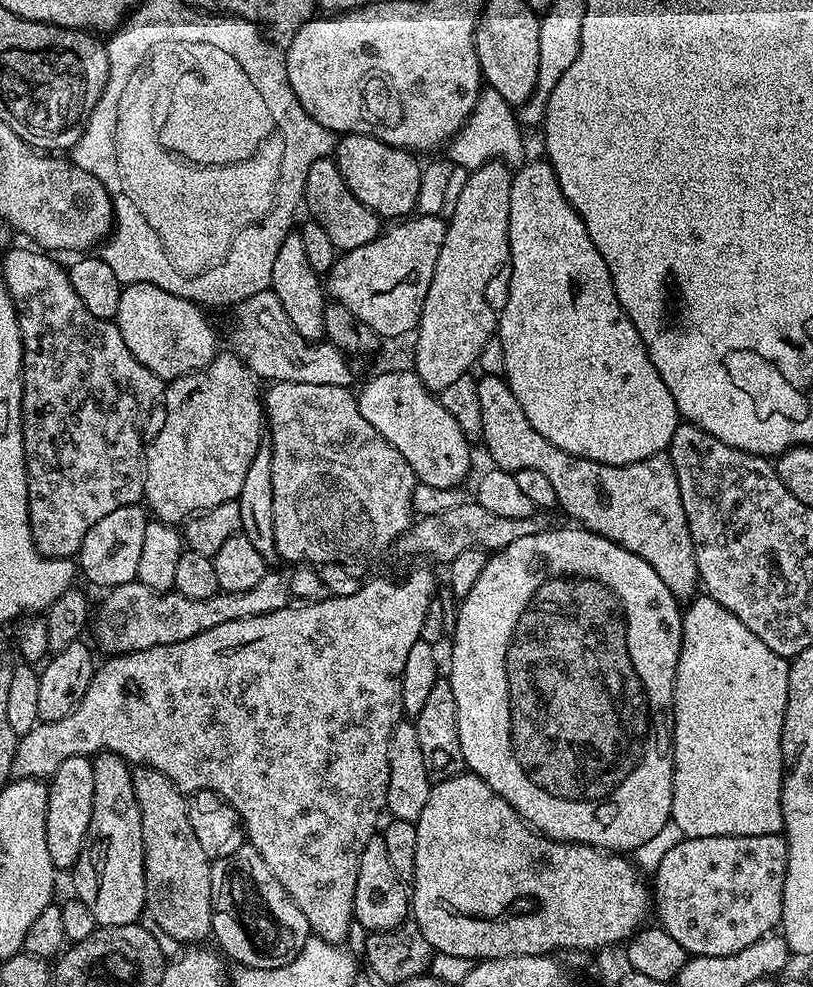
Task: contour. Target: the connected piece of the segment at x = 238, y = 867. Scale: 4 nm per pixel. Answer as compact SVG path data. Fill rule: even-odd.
M245 842L234 854L223 856L212 864L210 874L210 894L212 895L212 936L220 943L219 951L229 961L237 960L237 965L246 968L277 968L294 962L294 958L306 946L310 929L306 922L306 914L294 906L294 898L286 894L282 882L274 878L270 866L262 862L262 854Z

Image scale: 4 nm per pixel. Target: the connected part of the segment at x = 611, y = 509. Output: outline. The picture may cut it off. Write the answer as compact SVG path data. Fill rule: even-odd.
M481 375L476 380L478 399L482 406L482 444L488 447L492 455L491 463L503 472L515 474L518 470L538 470L554 485L554 494L559 511L569 516L569 521L579 527L597 532L608 540L621 544L626 550L638 554L650 566L654 566L654 574L666 582L677 601L688 602L697 595L701 587L698 574L698 562L694 554L694 542L690 538L690 526L686 522L686 510L682 510L682 490L678 490L678 474L674 474L672 459L667 454L651 456L633 464L600 464L597 460L587 460L574 454L566 454L566 450L558 450L554 442L546 442L534 426L530 426L530 418L522 414L522 406L518 406L518 398L510 390L503 376Z

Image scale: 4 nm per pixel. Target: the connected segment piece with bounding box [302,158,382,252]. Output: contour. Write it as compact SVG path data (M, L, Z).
M329 158L314 162L310 166L310 174L306 174L306 186L304 187L303 207L308 208L307 215L330 237L330 242L338 250L349 252L358 246L366 246L366 242L376 239L381 235L382 218L374 210L370 210L346 186L346 182L340 177L340 171L335 159Z

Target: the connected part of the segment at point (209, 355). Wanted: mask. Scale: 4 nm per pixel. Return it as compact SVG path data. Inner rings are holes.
M125 284L114 323L120 327L122 342L126 342L130 354L161 382L171 382L205 368L216 357L216 332L204 315L205 309L195 300L178 298L150 284Z

